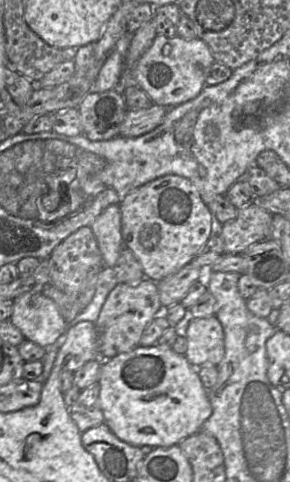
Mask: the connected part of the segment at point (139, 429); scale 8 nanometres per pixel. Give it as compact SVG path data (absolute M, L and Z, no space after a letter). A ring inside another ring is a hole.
M154 344L148 347L143 347L139 345L129 352L119 354L110 359L103 359L100 368L98 384L100 386L99 399L104 415L104 424L106 424L120 440L132 446L141 447L144 445L148 445L156 448L178 445L183 439L202 430L204 422L212 414L212 406L208 399L208 390L202 385L197 373L197 369L189 363L185 355L180 355L174 352L172 350L172 347L161 347L158 344Z

